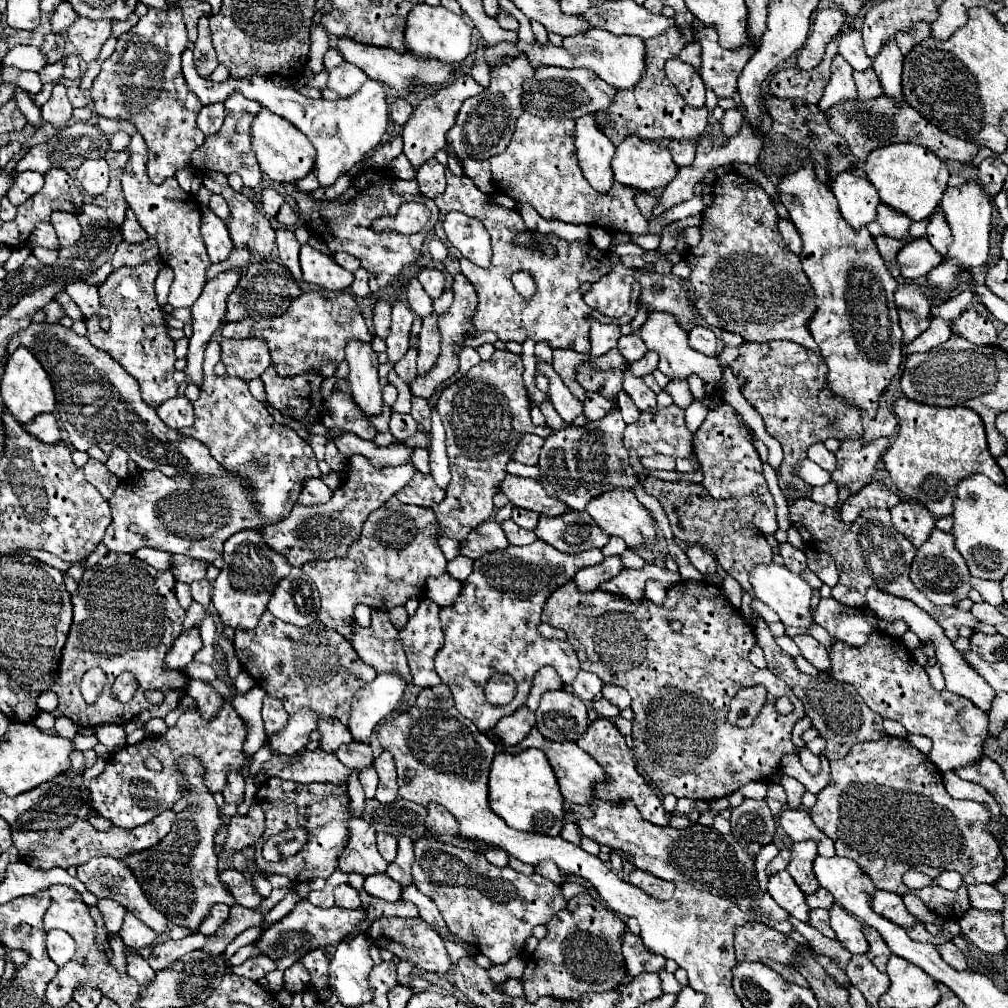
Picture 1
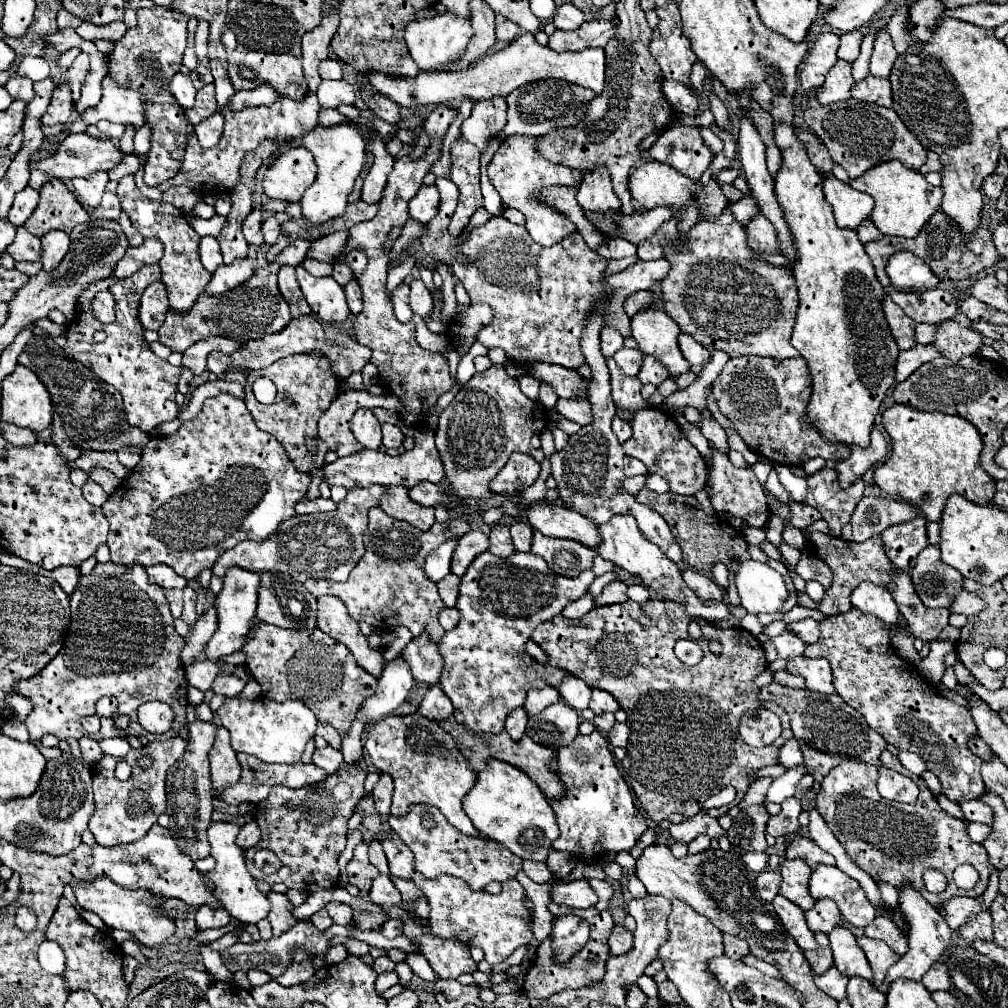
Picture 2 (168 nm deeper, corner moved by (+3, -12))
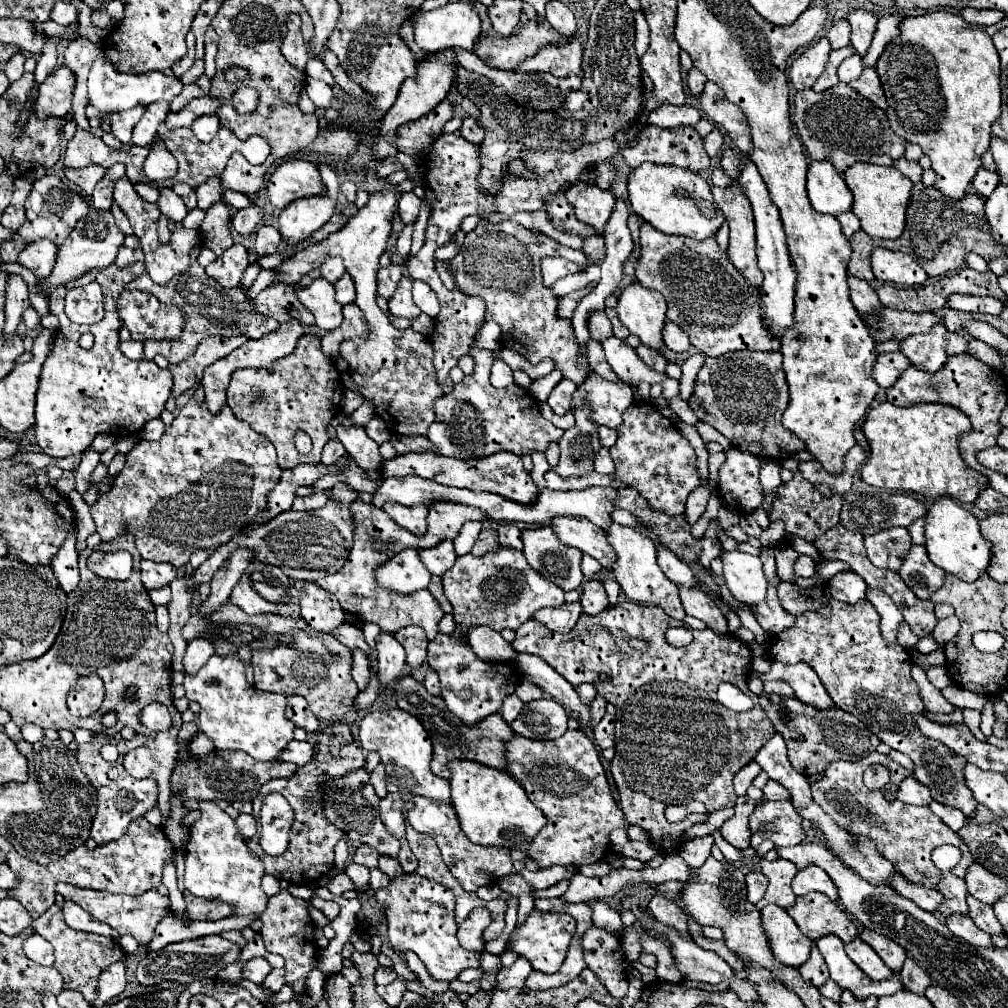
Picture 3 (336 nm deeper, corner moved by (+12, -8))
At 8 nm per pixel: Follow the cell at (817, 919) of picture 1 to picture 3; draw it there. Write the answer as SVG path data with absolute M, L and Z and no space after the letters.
M813 942L813 946L811 946L811 956L809 956L809 960L799 968L799 972L801 972L801 976L803 976L805 982L809 982L809 984L813 984L813 986L817 986L817 988L829 978L825 960L821 958L821 952L819 952L819 948L815 946L815 942Z

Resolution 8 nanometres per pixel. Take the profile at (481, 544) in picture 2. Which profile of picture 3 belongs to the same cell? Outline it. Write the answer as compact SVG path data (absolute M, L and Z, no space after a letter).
M453 540L439 542L437 546L421 550L419 554L421 554L421 560L425 560L425 566L429 568L429 572L437 574L437 576L443 576L457 560L457 554L455 554L455 548L453 548Z

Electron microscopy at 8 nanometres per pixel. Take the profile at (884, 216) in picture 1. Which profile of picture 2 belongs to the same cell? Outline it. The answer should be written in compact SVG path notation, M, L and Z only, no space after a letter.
M870 218L862 220L862 224L856 228L856 232L858 232L858 238L860 238L860 242L862 242L862 244L866 244L866 242L872 242L872 240L878 240L878 238L882 238L882 234L878 232L878 228L874 226L874 222L872 222Z

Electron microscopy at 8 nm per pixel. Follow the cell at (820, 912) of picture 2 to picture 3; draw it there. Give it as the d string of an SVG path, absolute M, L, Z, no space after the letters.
M821 892L797 896L795 906L787 908L787 912L799 930L811 940L819 940L825 934L837 934L843 942L849 942L857 936L857 928L849 914Z

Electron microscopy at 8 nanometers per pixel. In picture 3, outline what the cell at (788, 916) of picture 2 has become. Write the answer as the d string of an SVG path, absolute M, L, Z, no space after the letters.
M775 904L765 906L761 910L761 918L771 950L777 956L777 960L785 966L799 968L809 958L811 940L801 934L793 918L781 906Z

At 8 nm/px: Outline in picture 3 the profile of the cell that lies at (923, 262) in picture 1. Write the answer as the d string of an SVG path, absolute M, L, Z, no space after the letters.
M887 248L873 250L871 268L877 280L899 284L905 288L923 286L927 280L927 272L909 254L893 252Z

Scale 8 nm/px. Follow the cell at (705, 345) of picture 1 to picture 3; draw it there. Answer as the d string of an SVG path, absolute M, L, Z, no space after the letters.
M665 322L665 328L663 328L663 340L665 340L665 346L677 354L681 352L689 352L691 344L689 344L689 336L673 322Z

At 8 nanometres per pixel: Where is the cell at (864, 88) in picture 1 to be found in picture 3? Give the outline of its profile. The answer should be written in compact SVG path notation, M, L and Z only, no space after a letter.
M865 68L863 74L861 74L857 80L849 82L849 86L851 86L853 90L857 90L859 94L863 94L867 100L871 100L875 106L879 106L881 110L887 108L887 102L885 102L883 90L881 90L881 82L879 82L879 78L877 78L875 68Z

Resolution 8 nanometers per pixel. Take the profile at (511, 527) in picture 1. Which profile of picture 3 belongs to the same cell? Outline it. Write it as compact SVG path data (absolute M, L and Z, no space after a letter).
M483 528L477 542L475 542L475 546L473 546L473 550L471 550L471 554L481 556L481 554L487 554L487 552L495 552L499 548L501 548L501 544L497 540L497 530Z

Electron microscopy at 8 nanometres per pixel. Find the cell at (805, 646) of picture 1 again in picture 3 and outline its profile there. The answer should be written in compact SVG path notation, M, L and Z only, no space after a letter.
M773 662L771 670L767 674L759 674L759 678L789 682L791 688L795 690L795 696L801 702L811 704L815 708L835 706L833 700L831 700L831 696L825 690L825 686L821 684L817 672L813 672L813 668L809 664L805 664L805 662L797 662L797 664Z

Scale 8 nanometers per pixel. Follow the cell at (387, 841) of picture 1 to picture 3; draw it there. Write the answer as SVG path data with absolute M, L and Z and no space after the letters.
M361 844L361 846L355 850L355 856L353 856L353 862L363 864L363 866L367 866L367 868L377 868L377 860L379 860L377 850L373 850L371 846L365 846L365 844Z

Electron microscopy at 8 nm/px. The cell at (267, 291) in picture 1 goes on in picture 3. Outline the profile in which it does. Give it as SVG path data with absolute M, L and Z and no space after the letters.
M197 250L193 252L191 270L181 274L181 278L175 278L173 282L169 282L165 286L153 284L149 274L139 276L137 280L125 286L126 290L141 288L141 290L145 290L149 294L155 294L155 298L159 302L163 302L167 306L177 306L185 314L185 324L181 328L179 338L175 338L175 340L145 340L145 358L147 360L153 360L157 354L161 354L171 364L177 364L177 362L183 362L185 358L189 358L197 350L197 344L201 342L201 338L207 338L207 336L227 338L227 336L239 336L239 334L245 334L249 338L261 338L261 336L265 336L265 334L279 328L279 322L275 318L263 316L263 314L259 314L255 310L255 302L247 296L249 288L245 288L245 286L221 288L217 284L217 280L209 278L205 274L205 270L195 262L197 260L195 254L197 254Z

